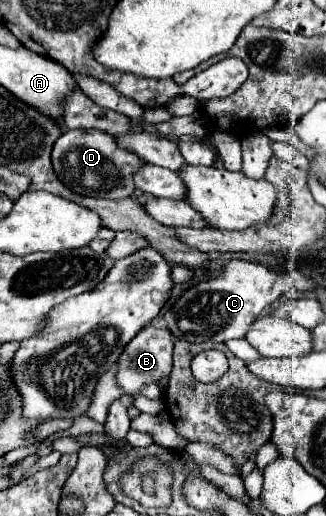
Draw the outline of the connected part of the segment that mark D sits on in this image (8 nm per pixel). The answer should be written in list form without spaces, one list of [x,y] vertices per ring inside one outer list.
[[[72,129],[64,131],[52,149],[52,165],[56,177],[74,193],[104,197],[104,199],[124,199],[134,193],[134,171],[142,165],[134,153],[124,151],[116,145],[114,137],[96,129]]]

